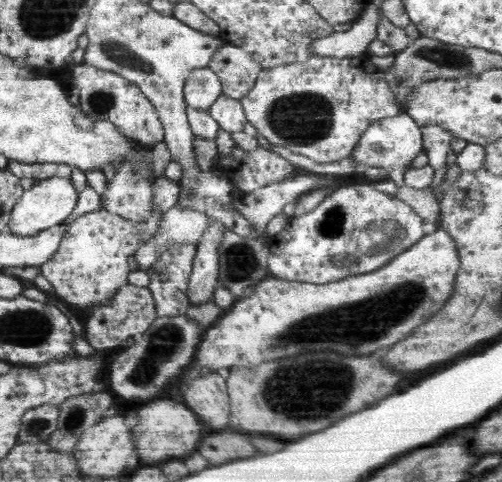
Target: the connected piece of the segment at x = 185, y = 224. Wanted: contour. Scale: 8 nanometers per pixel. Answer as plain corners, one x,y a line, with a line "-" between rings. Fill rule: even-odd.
171,207
163,213
158,232
148,243
141,243
134,254
139,269
147,270
157,260
158,253
170,244
196,244
208,224
207,215
198,210

